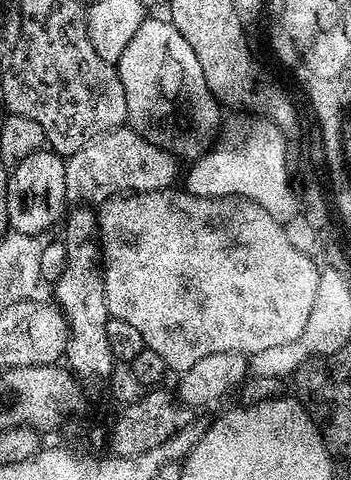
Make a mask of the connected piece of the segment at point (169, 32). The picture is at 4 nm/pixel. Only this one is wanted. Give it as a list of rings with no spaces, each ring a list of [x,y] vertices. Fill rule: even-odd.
[[[154,16],[145,18],[140,28],[136,28],[136,36],[128,40],[128,48],[124,48],[120,60],[116,63],[126,97],[126,117],[132,129],[152,144],[169,150],[179,159],[197,160],[206,153],[219,133],[220,103],[210,93],[208,84],[204,80],[204,71],[200,68],[200,60],[196,60],[196,52],[192,52],[188,40],[180,36],[173,22],[165,17],[162,18],[154,18]]]

